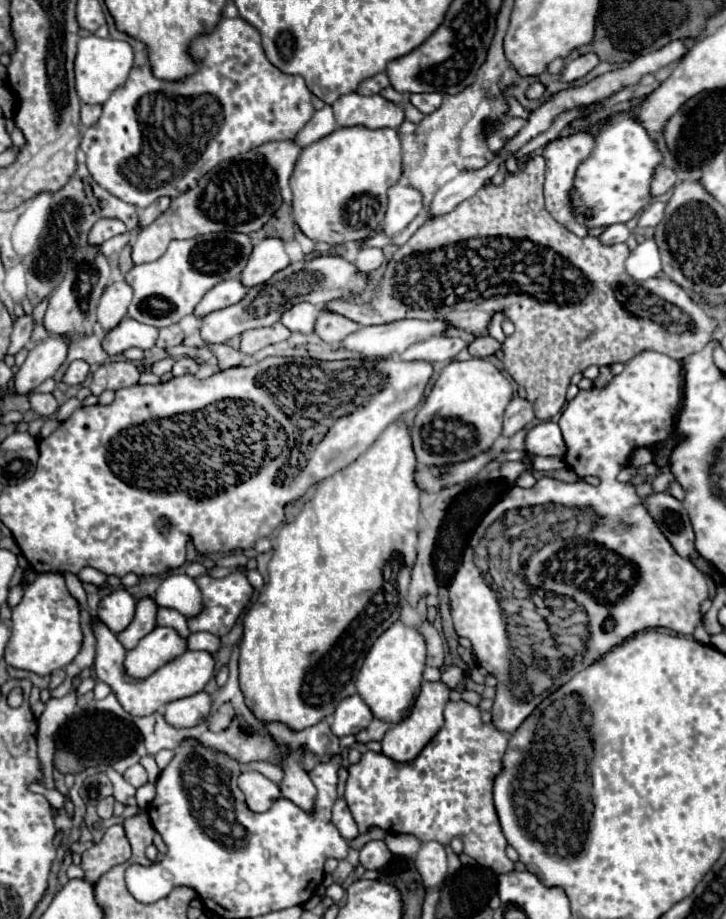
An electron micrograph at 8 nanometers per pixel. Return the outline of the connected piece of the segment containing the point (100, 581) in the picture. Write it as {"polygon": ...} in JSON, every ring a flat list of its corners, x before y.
{"polygon":[[83,568,77,576,81,578,81,582,91,582,95,586,105,586,105,582,107,582,107,576,95,568]]}

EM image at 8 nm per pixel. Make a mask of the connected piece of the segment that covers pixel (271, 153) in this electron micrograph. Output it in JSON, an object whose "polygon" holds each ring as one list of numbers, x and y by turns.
{"polygon":[[293,140,267,142,259,148,253,148,251,152,239,154,235,160,219,164,207,172,207,176,201,176,195,188,183,192,183,196,177,196,167,212,141,230,133,244,133,262,145,264,161,258,169,242,175,238,195,238,199,234,211,232,249,234,259,230,281,206,281,190,289,186,289,176,299,150,301,148]]}

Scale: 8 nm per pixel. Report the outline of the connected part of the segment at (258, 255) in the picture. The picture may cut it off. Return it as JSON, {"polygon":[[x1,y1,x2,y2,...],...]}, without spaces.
{"polygon":[[263,238,253,244,249,262,241,274,241,282,251,288,267,282,275,272,289,266,285,244,279,238]]}

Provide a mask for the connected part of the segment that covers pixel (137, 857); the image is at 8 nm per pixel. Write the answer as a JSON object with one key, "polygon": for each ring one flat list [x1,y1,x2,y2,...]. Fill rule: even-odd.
{"polygon":[[135,814,131,818,125,818,123,828,125,828,125,834,127,834,131,850,133,850,133,856,127,864,137,862,137,864,149,866,151,860,145,856,145,848,153,842,153,836,155,836,155,830,153,830,149,816,147,814]]}

